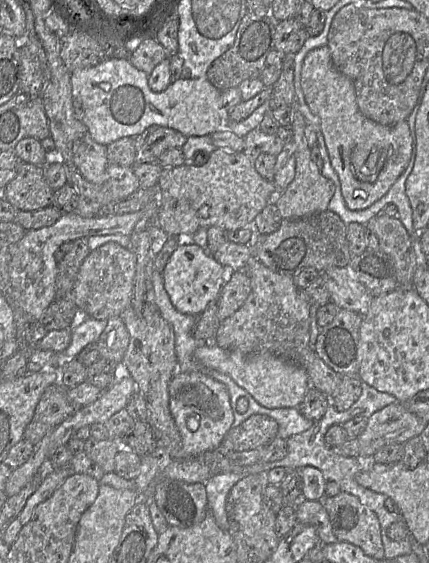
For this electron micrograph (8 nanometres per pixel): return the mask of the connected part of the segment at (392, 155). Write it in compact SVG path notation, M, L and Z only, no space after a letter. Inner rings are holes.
M327 45L313 49L305 56L301 87L310 111L319 118L330 162L339 177L346 206L352 211L365 210L389 191L409 164L413 142L407 120L393 126L383 126L365 117L358 108L353 82L335 68Z

